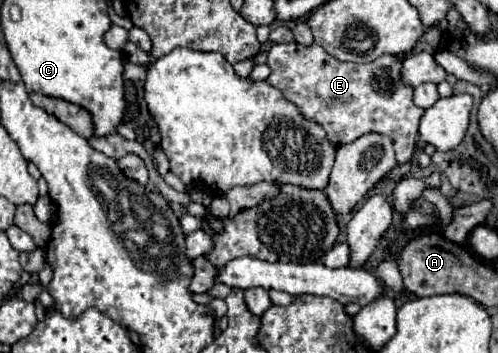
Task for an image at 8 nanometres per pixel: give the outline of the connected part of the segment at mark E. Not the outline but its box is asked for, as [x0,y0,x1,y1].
[267,41,425,163]

